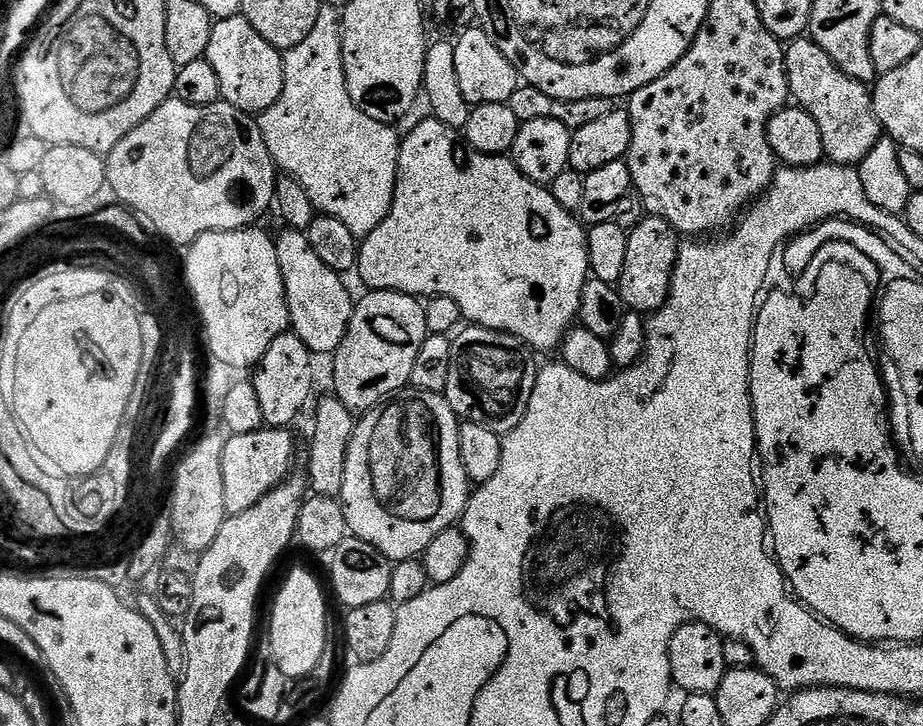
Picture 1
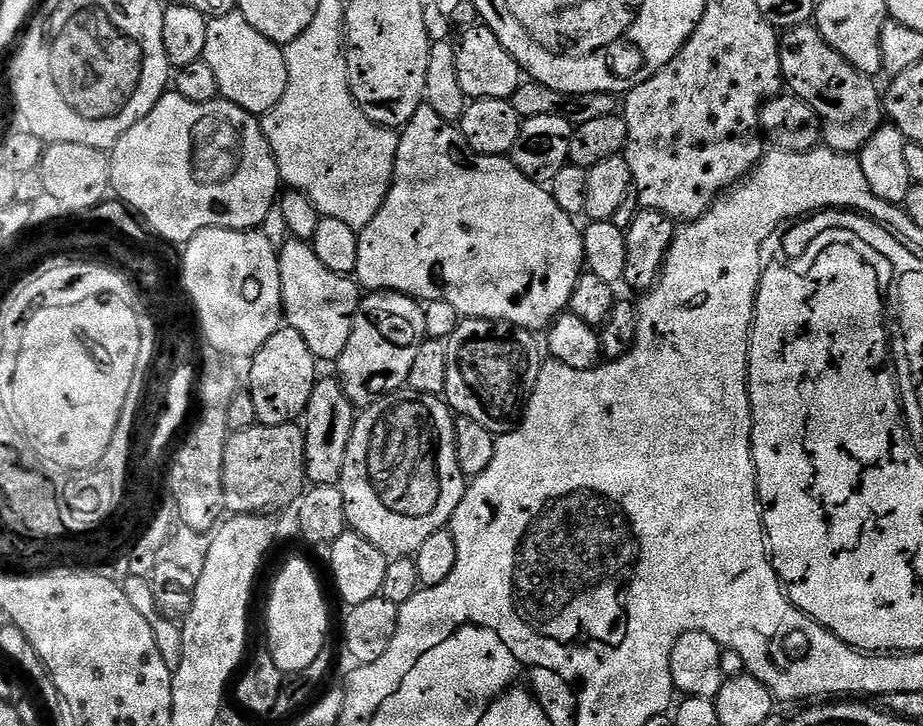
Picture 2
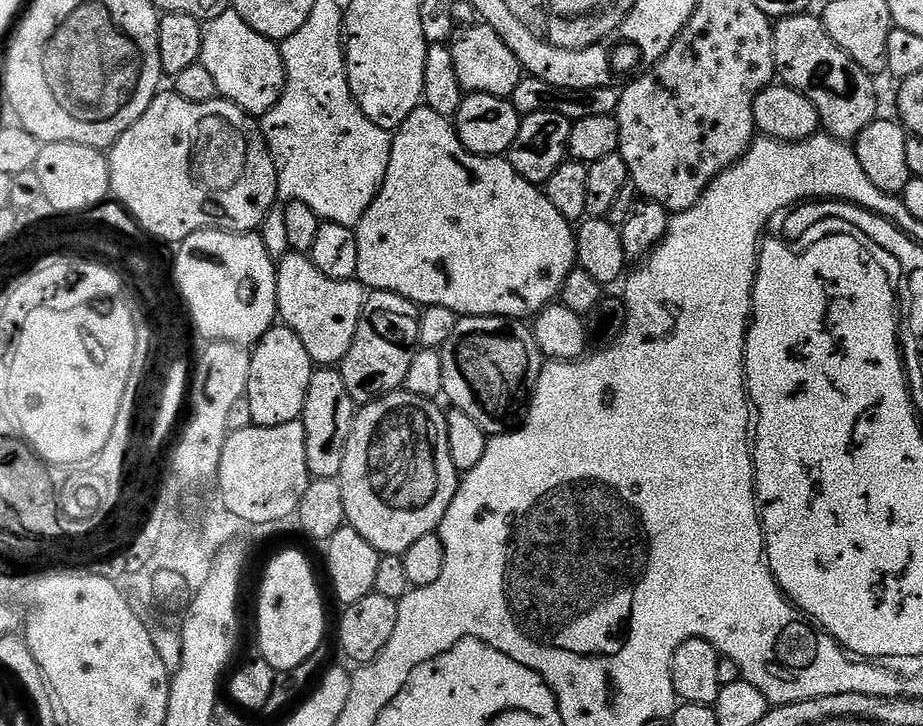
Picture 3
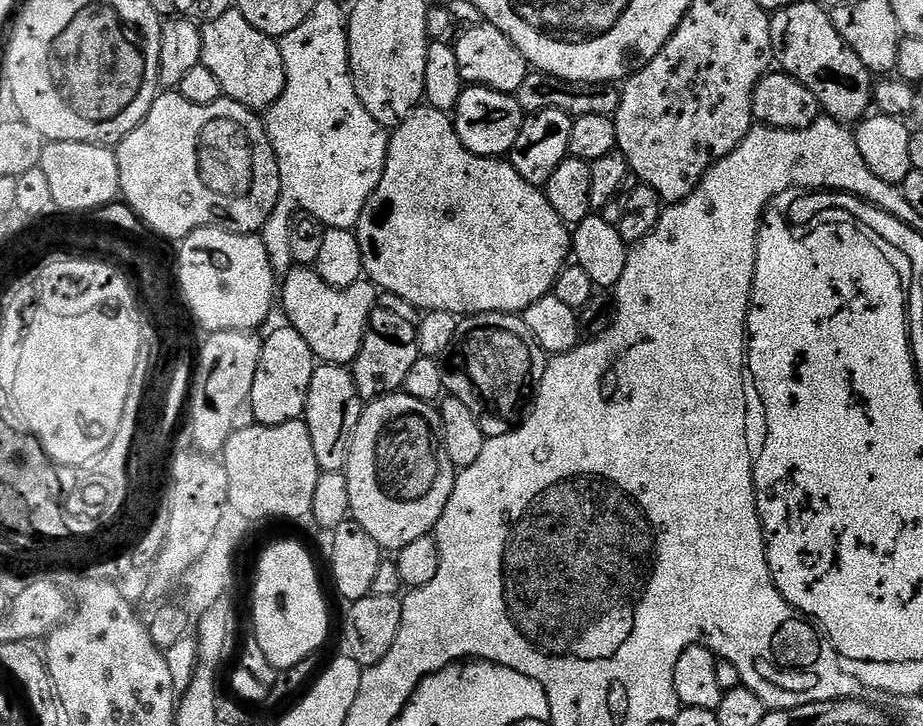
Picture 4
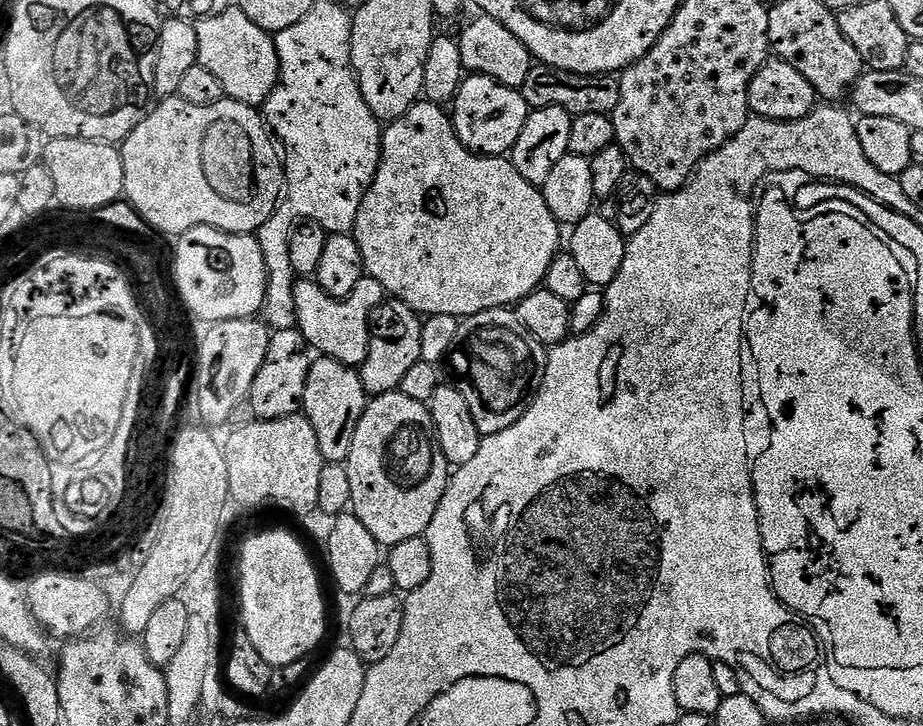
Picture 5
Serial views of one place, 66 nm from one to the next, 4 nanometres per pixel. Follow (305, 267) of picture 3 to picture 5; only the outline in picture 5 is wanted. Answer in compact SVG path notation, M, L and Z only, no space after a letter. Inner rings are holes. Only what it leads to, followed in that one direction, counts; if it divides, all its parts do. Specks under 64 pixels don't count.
M367 274L344 300L335 300L330 294L326 294L326 290L322 290L315 279L300 278L294 286L296 327L306 338L313 353L359 369L366 362L366 354L370 350L370 314L385 299L382 282Z

